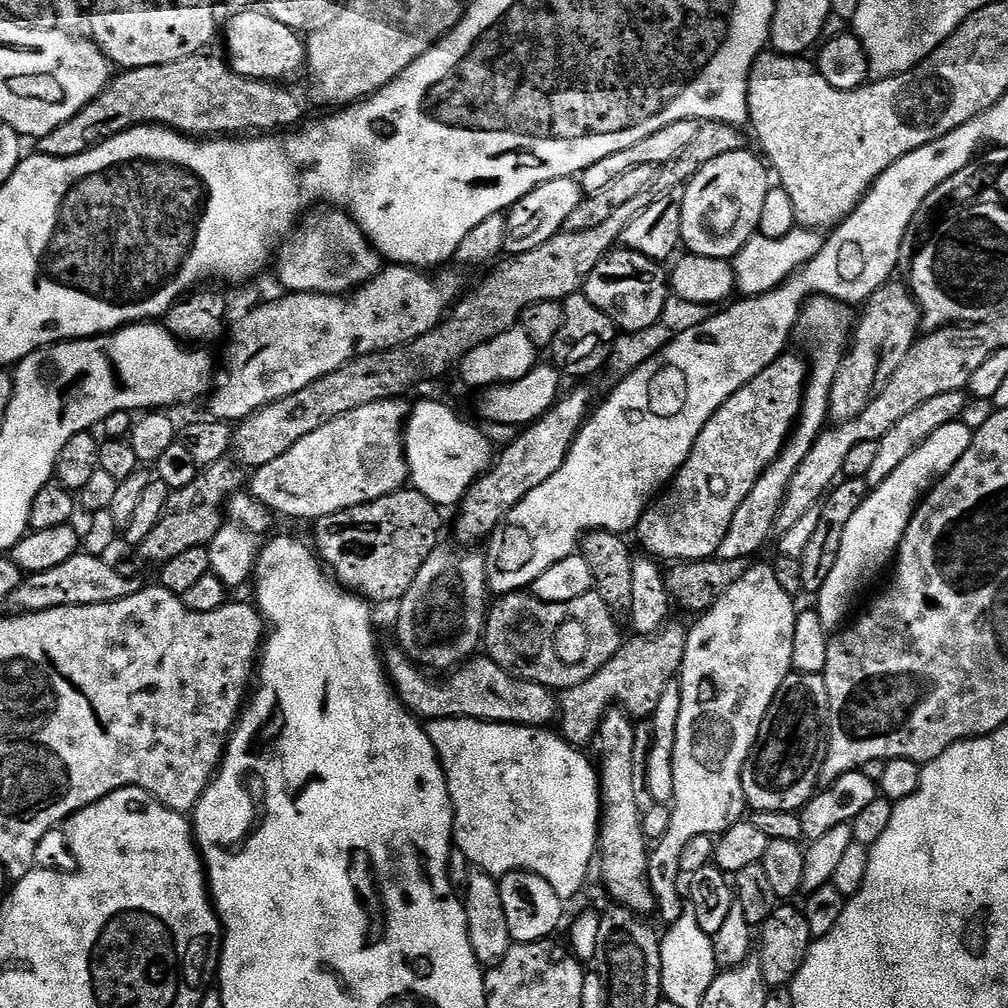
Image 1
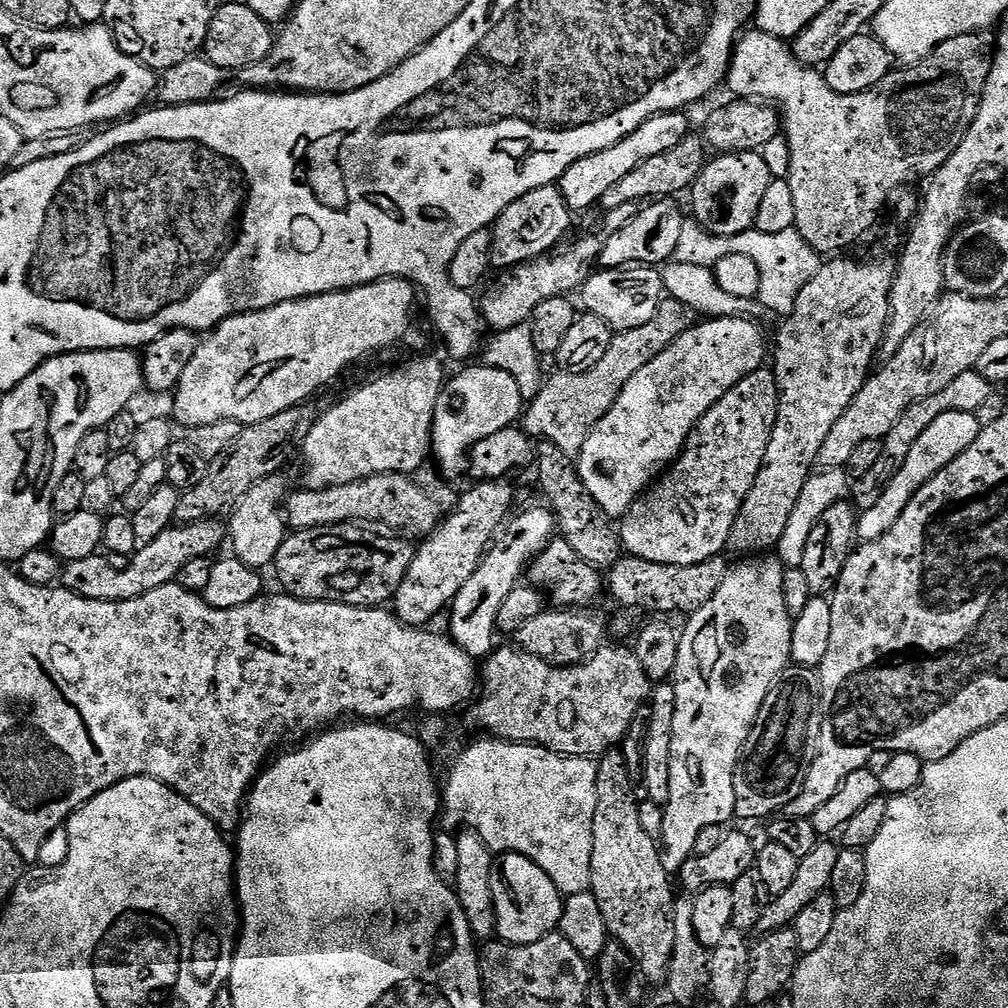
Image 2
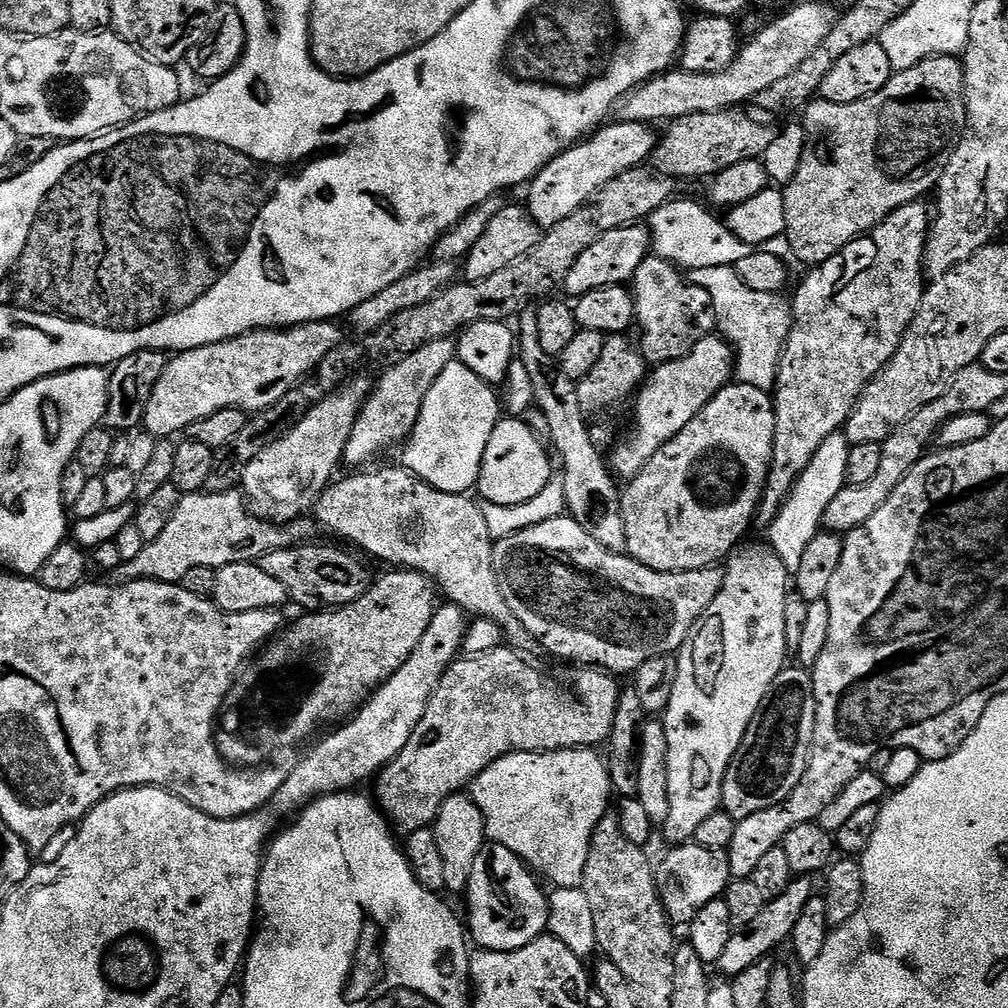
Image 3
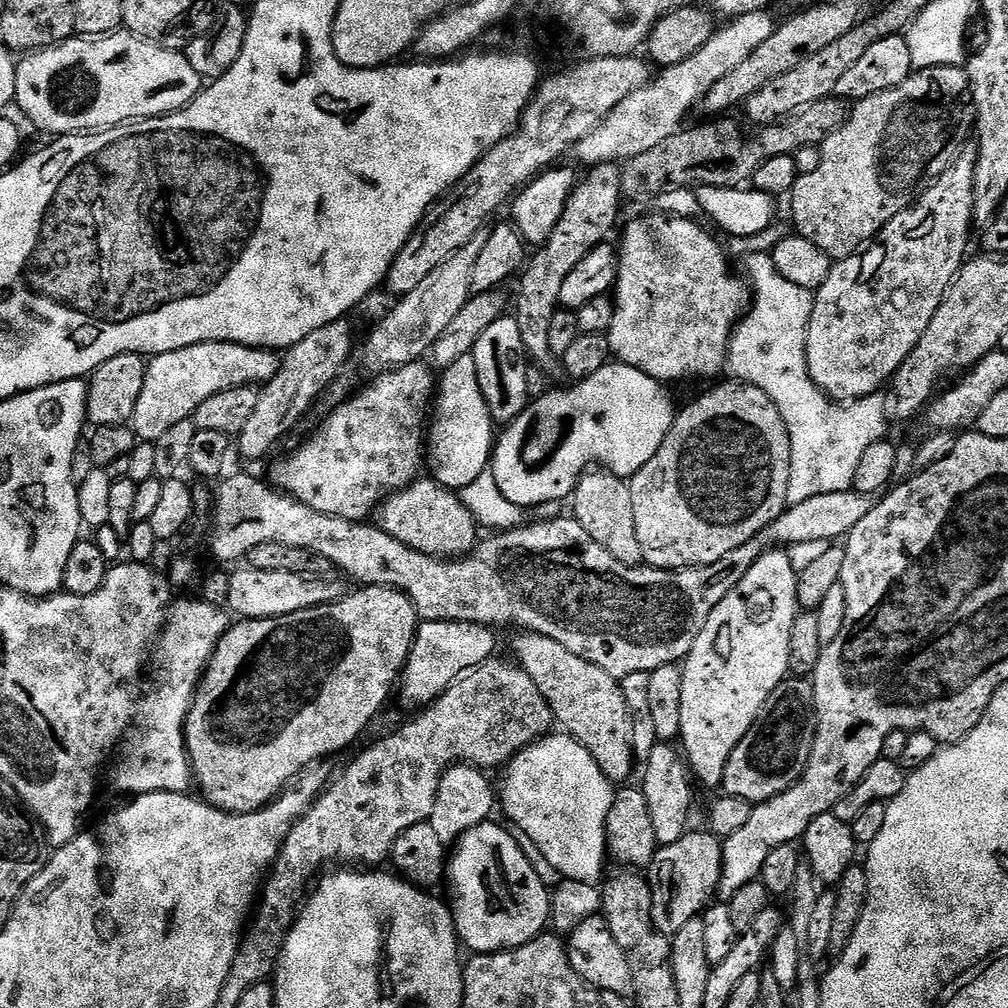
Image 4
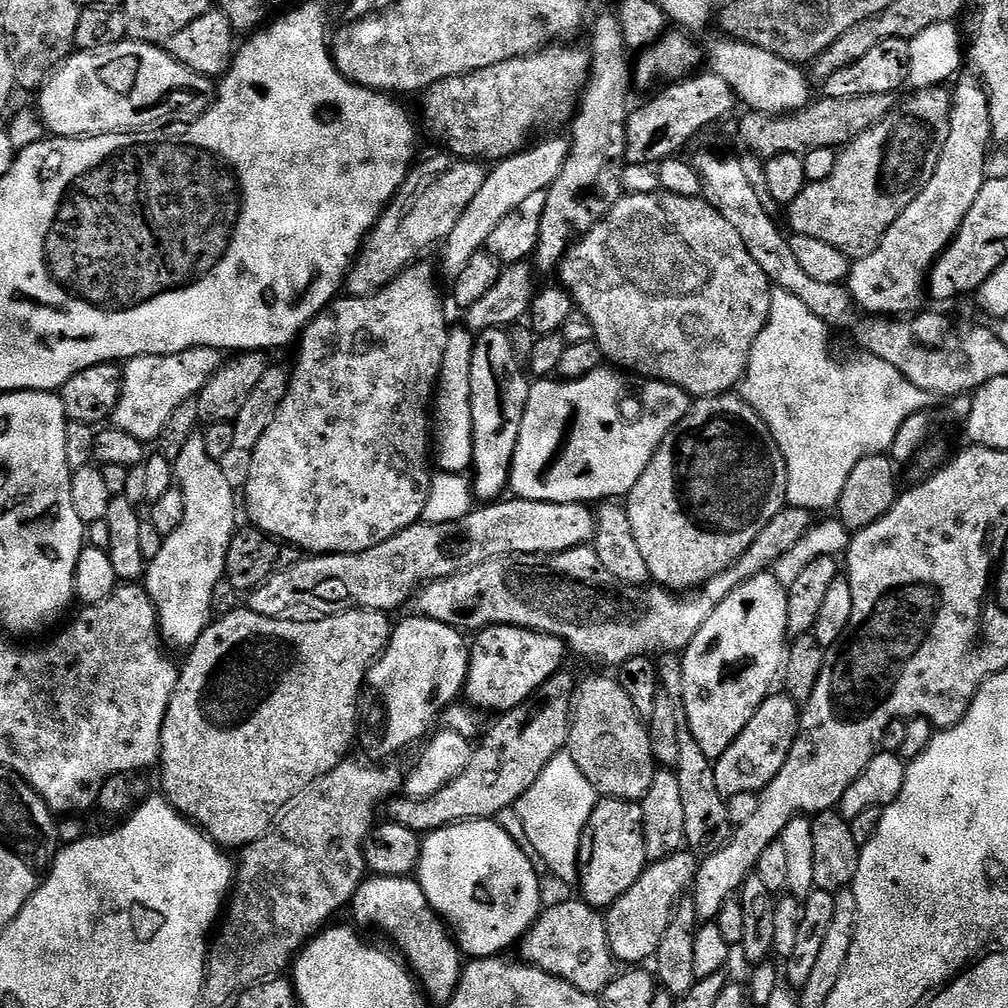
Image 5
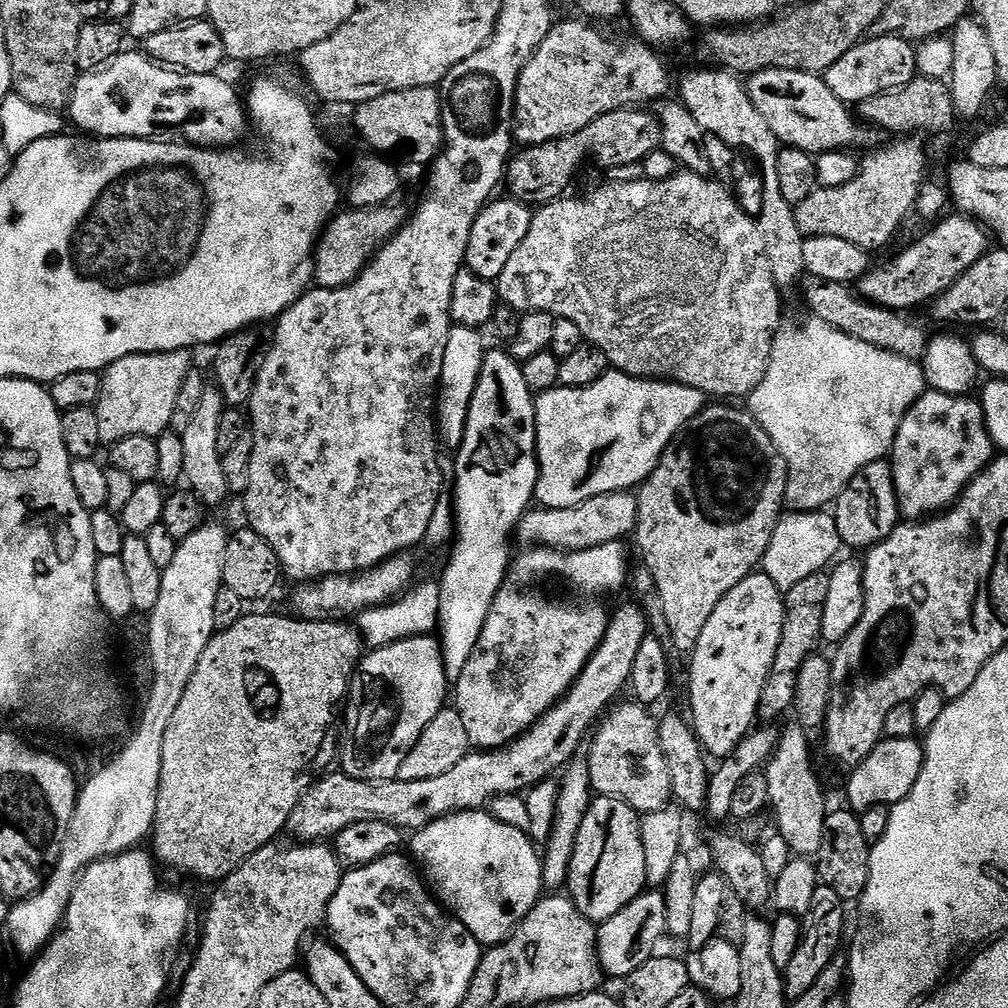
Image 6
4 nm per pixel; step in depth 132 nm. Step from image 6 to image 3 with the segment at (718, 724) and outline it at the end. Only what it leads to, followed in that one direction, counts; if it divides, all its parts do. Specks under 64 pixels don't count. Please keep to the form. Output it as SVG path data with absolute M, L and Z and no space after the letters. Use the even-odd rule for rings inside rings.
M771 543L747 544L731 557L724 586L691 637L692 664L683 665L668 711L662 716L668 739L668 815L662 827L672 846L689 843L698 826L702 826L710 814L721 811L728 767L758 713L765 707L778 674L786 667L790 569Z

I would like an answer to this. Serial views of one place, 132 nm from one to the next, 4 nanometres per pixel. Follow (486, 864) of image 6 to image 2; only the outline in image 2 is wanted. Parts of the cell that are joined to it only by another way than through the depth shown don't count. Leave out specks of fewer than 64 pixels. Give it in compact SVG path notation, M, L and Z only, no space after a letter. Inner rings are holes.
M505 852L495 861L492 869L492 889L494 890L494 910L496 911L496 936L505 944L533 944L553 935L560 927L565 897L560 895L558 886L530 858L517 852Z

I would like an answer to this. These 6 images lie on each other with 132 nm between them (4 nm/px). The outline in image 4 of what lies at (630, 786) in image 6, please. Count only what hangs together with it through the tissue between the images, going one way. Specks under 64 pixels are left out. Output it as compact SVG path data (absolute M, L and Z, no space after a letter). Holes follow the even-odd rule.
M521 631L512 640L515 659L538 686L542 698L552 711L552 719L562 727L563 735L574 739L588 751L598 764L604 777L620 786L632 776L632 715L622 698L620 681L606 674L602 666L588 664L586 658L570 654L552 638L537 636L534 632Z

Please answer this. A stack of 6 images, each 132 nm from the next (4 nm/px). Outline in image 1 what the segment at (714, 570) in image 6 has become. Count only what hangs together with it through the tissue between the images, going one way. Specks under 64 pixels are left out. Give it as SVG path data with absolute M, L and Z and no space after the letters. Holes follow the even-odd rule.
M791 354L779 356L773 364L766 366L766 370L762 370L762 374L758 374L758 378L746 382L746 386L742 386L742 390L734 393L713 414L710 422L706 422L702 434L698 434L698 438L694 442L694 450L688 455L684 465L672 477L667 487L645 507L644 513L640 515L639 522L636 523L634 536L640 539L640 544L644 547L641 549L647 555L660 562L665 562L664 560L672 560L668 562L691 562L693 560L711 560L719 553L720 547L722 546L722 538L726 538L726 530L730 530L730 521L734 518L738 506L742 506L742 502L746 502L746 494L750 494L750 490L754 490L754 482L758 482L758 478L762 478L766 466L770 466L770 462L774 462L774 458L778 458L778 454L784 449L784 443L787 442L788 437L792 434L793 428L796 427L796 419L800 416L800 407L802 406L802 398L804 397L804 385L808 383L808 364L801 357L800 360L796 356L791 356Z

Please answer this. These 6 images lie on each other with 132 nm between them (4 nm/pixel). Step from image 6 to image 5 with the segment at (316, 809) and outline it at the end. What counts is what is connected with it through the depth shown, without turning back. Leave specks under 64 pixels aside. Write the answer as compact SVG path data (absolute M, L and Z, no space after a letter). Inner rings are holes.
M561 670L536 691L530 703L505 712L484 741L475 745L472 762L454 782L425 800L396 798L387 805L387 819L418 834L436 832L446 824L462 820L490 820L511 809L538 782L538 774L568 746L572 729L574 680L568 670Z

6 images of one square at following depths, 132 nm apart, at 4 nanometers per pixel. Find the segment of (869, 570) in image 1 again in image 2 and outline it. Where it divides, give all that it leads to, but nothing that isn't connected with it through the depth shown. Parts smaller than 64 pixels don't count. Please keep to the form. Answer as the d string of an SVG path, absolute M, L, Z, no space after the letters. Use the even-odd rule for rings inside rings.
M951 412L940 415L935 422L930 422L930 427L919 436L918 442L914 442L910 454L906 454L906 462L902 462L902 470L894 474L894 482L886 486L886 494L882 494L882 498L878 498L874 506L865 508L859 513L856 522L857 537L864 542L882 538L882 534L886 534L886 530L890 530L890 526L898 522L902 510L906 510L910 498L918 494L920 487L930 478L934 478L934 474L950 466L950 462L954 462L954 458L958 458L962 450L974 446L974 438L978 438L982 427L980 418L974 412Z

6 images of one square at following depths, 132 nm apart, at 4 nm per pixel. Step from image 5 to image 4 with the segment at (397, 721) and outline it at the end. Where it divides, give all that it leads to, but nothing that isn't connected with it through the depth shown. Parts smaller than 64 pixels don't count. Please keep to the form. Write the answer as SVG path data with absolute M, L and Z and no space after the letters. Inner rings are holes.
M424 622L416 629L416 637L404 663L398 681L398 696L408 708L423 710L433 704L454 681L465 672L472 672L479 664L493 659L497 633L482 624L458 622Z

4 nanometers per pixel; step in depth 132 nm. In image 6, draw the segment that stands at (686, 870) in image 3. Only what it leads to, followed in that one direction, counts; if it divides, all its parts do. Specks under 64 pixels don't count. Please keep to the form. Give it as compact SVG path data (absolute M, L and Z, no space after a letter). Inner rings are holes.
M645 890L641 892L630 906L618 910L614 918L603 921L596 930L596 952L600 956L600 968L605 977L623 978L634 974L642 962L657 955L660 939L665 939L668 927L666 926L666 902L664 893L660 890Z

